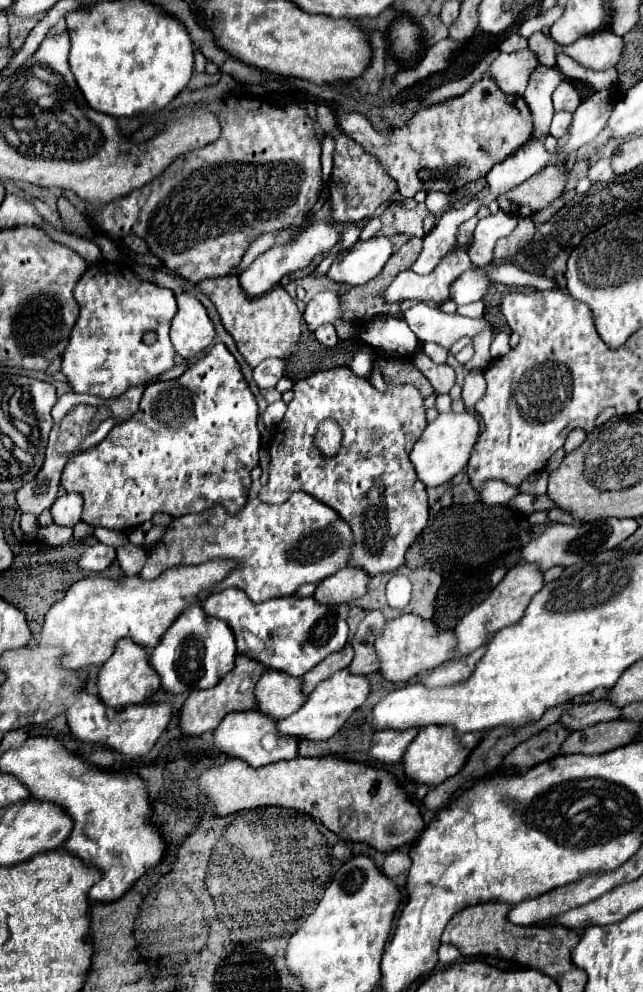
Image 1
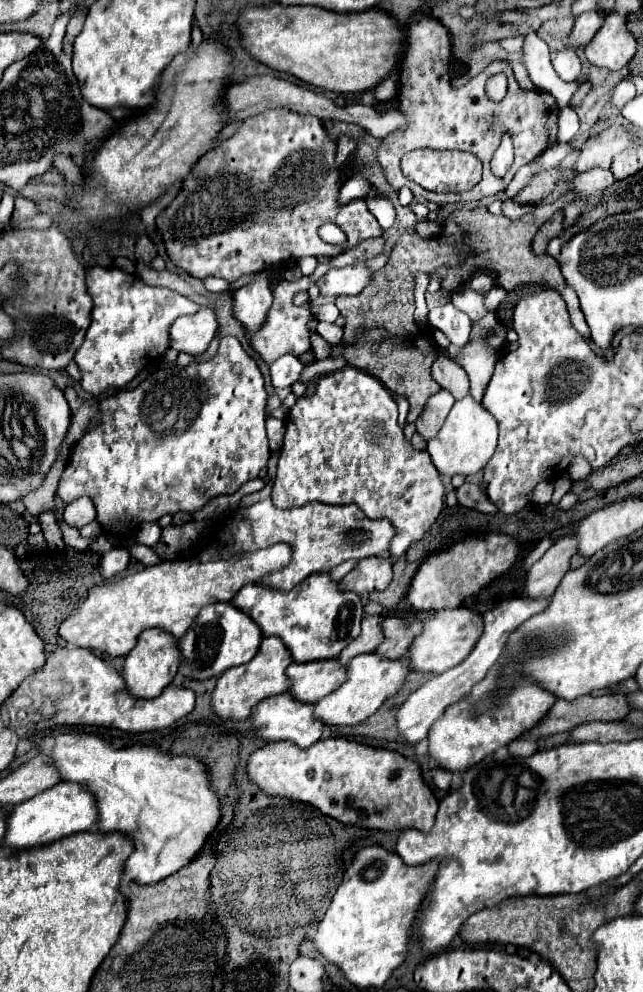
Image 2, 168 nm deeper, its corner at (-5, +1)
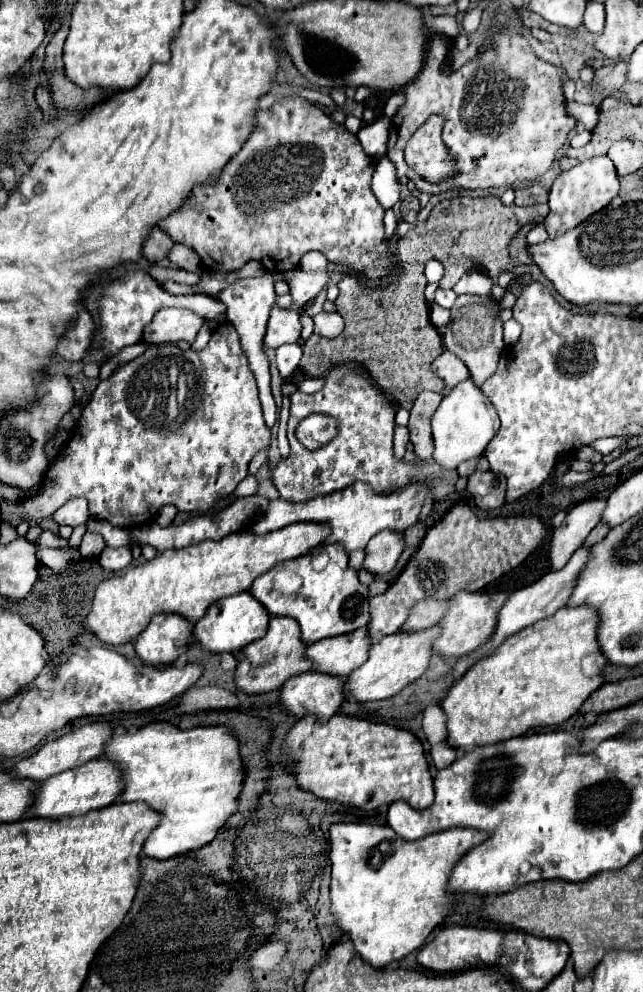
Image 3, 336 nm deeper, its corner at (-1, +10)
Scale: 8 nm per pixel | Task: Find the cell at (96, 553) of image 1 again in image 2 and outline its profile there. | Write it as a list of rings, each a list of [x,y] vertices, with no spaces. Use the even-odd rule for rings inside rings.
[[[113,547],[101,555],[99,573],[107,579],[121,573],[129,563],[129,551],[125,547]]]

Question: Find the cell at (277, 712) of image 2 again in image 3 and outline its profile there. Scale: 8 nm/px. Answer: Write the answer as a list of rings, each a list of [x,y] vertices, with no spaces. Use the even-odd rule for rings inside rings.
[[[305,672],[289,678],[281,692],[281,704],[295,716],[317,714],[327,722],[343,704],[343,676],[327,676],[323,672]]]

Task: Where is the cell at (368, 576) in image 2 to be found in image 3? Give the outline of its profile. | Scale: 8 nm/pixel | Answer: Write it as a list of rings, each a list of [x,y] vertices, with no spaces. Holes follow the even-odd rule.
[[[383,530],[377,536],[373,536],[369,546],[365,548],[367,556],[363,560],[363,568],[373,572],[375,576],[383,576],[393,570],[403,548],[405,548],[403,534],[393,530]]]

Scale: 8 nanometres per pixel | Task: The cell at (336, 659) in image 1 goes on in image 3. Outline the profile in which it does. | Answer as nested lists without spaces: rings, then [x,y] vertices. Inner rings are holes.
[[[467,504],[453,506],[445,518],[427,532],[401,576],[383,594],[371,598],[371,642],[377,644],[383,636],[399,632],[419,600],[451,598],[461,590],[461,580],[463,590],[471,592],[491,584],[499,576],[519,566],[529,554],[533,554],[543,542],[545,534],[547,526],[535,516],[477,518]]]

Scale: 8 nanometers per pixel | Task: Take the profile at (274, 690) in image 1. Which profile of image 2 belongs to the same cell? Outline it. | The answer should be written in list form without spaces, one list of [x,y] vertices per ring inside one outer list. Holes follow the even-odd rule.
[[[313,661],[309,665],[291,663],[285,671],[289,679],[289,693],[293,699],[301,703],[317,703],[321,697],[329,695],[337,685],[341,685],[341,677],[345,677],[345,667],[331,661]]]

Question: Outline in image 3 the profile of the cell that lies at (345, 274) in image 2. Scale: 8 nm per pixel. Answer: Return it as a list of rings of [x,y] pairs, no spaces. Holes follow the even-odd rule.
[[[295,270],[287,280],[293,304],[303,308],[327,286],[327,282],[329,282],[329,272],[303,272],[303,270],[297,272]]]

